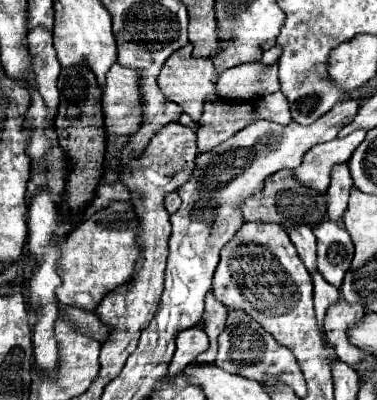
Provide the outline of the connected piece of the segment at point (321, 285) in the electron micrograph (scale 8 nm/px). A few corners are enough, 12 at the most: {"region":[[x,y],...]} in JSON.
{"region":[[313,273],[315,315],[323,319],[331,303],[341,301],[341,291],[329,285],[321,273]]}

